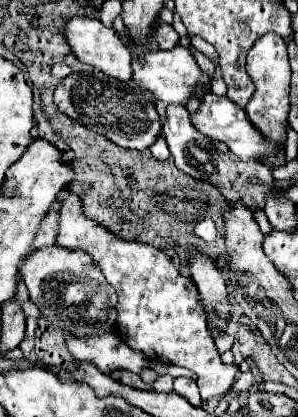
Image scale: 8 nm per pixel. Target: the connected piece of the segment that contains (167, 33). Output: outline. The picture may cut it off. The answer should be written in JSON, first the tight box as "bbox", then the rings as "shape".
{"bbox":[156,24,178,50],"shape":[[[160,24],[158,32],[156,32],[156,40],[162,50],[170,50],[178,44],[178,34],[170,24]]]}

